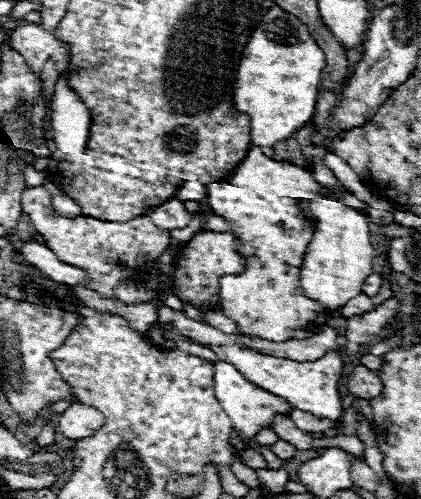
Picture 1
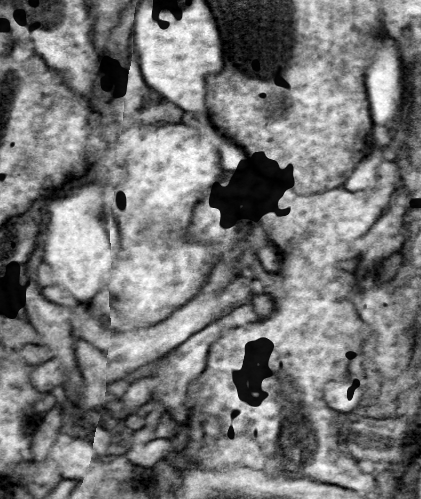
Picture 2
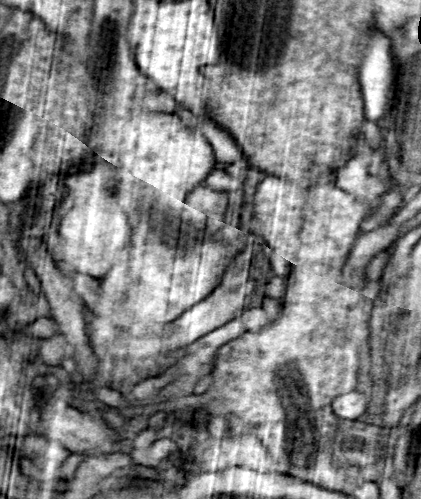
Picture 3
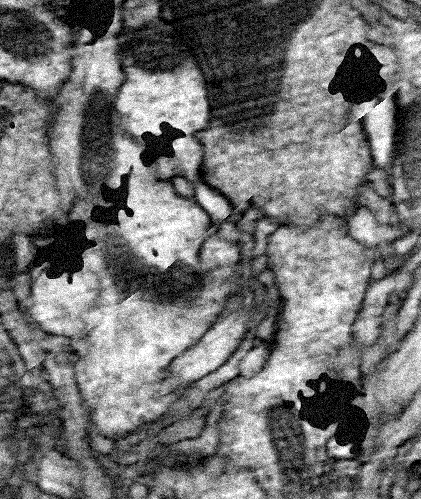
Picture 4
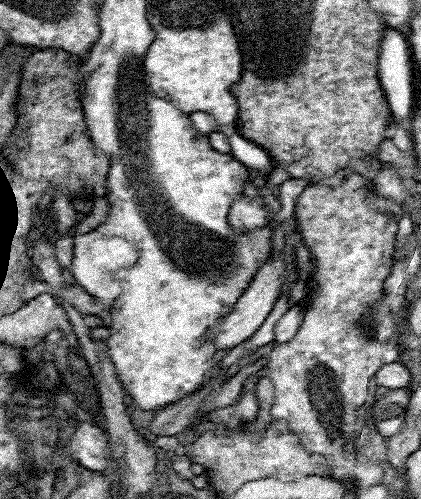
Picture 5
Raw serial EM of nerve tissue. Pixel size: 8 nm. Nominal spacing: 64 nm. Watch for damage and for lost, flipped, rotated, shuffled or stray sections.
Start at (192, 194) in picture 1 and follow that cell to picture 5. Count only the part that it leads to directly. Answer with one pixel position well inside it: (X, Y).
(244, 151)

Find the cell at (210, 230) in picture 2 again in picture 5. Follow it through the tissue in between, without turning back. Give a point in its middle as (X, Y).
(246, 214)

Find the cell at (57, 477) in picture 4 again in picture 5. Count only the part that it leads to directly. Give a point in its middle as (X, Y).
(89, 445)

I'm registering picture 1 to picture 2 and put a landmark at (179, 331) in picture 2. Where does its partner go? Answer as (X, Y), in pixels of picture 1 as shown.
(242, 360)

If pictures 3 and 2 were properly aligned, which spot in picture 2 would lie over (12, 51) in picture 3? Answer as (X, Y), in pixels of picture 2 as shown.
(13, 88)

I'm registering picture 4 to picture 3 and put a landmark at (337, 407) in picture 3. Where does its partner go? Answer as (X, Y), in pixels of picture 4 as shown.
(331, 446)

